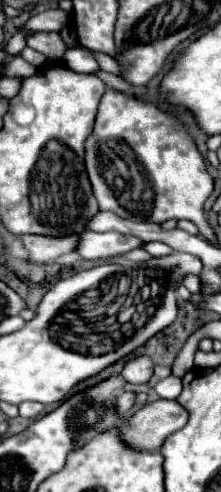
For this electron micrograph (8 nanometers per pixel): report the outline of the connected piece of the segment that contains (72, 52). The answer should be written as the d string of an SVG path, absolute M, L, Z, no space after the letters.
M77 47L67 49L63 55L63 61L71 71L77 71L77 73L95 73L99 69L93 55L89 51L83 51Z

